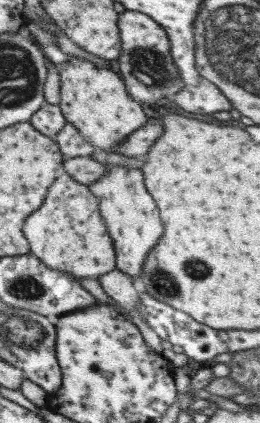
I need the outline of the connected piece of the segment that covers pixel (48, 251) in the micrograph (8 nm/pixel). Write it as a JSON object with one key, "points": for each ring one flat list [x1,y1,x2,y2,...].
{"points":[[61,175,49,189,43,205,27,217,23,233,31,243,31,253,47,267,71,273,73,277,99,277,115,269,113,241,99,215,99,203,86,185]]}

